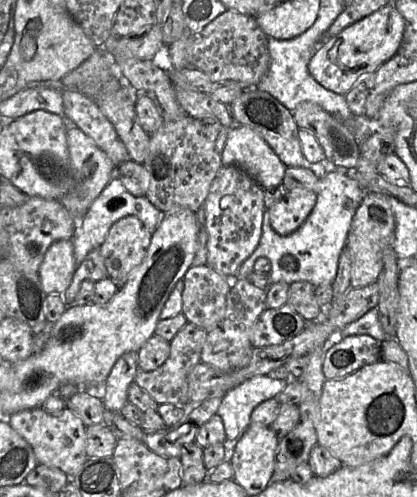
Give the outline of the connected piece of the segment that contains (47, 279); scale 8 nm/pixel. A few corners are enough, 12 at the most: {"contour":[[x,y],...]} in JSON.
{"contour":[[72,239],[48,248],[38,274],[44,292],[62,295],[76,271]]}

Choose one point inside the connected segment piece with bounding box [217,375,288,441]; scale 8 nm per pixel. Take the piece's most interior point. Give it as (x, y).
(237, 405)

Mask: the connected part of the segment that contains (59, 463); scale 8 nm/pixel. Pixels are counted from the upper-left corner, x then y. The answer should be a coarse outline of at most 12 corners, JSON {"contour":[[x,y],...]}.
{"contour":[[70,409],[6,418],[39,464],[70,478],[88,460],[86,429]]}

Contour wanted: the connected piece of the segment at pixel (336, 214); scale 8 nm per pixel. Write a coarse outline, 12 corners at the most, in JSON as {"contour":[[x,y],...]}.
{"contour":[[351,171],[320,178],[315,207],[284,236],[265,208],[260,242],[239,267],[271,262],[269,286],[332,284],[366,192]]}

